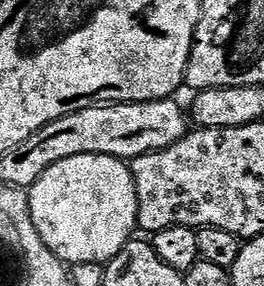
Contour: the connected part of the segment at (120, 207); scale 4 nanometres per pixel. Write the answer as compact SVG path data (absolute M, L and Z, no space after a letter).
M79 155L58 161L28 191L34 229L64 263L107 264L137 230L136 186L131 166L109 155Z

